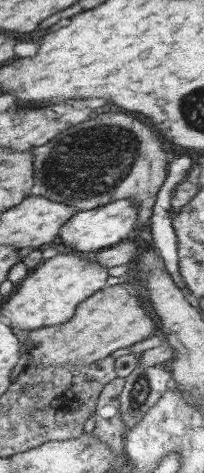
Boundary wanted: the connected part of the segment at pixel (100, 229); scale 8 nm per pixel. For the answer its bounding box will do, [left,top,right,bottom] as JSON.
[60,199,138,253]

